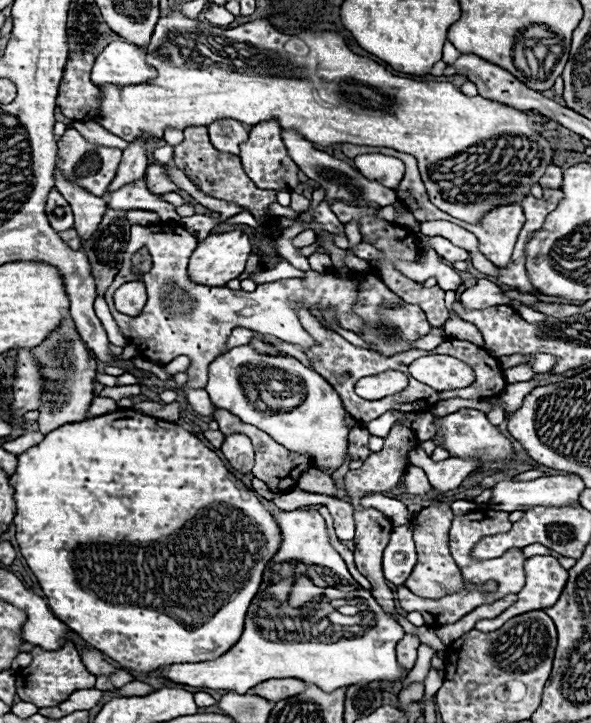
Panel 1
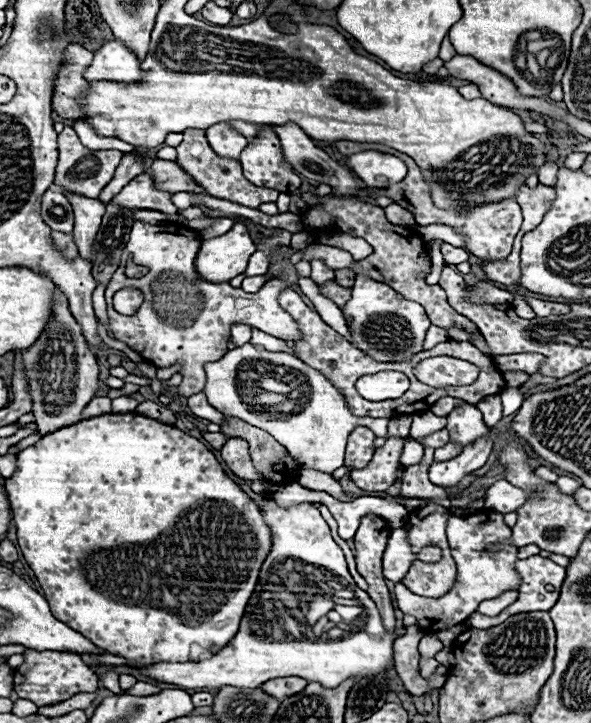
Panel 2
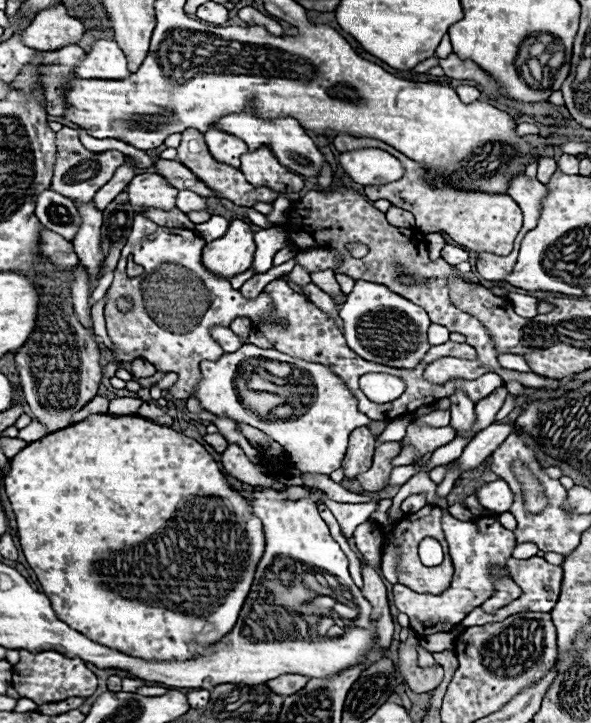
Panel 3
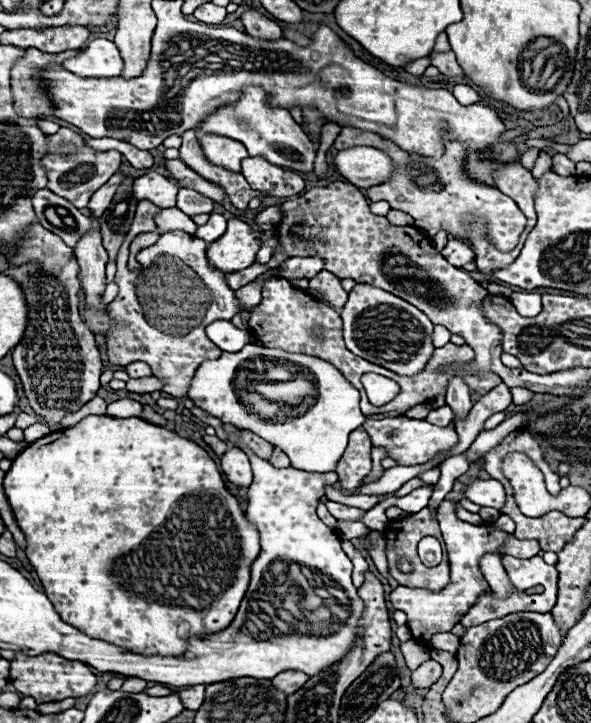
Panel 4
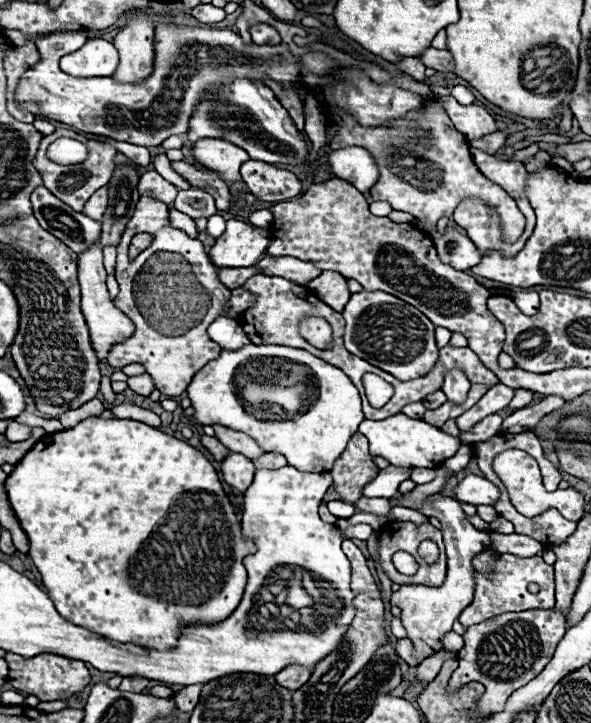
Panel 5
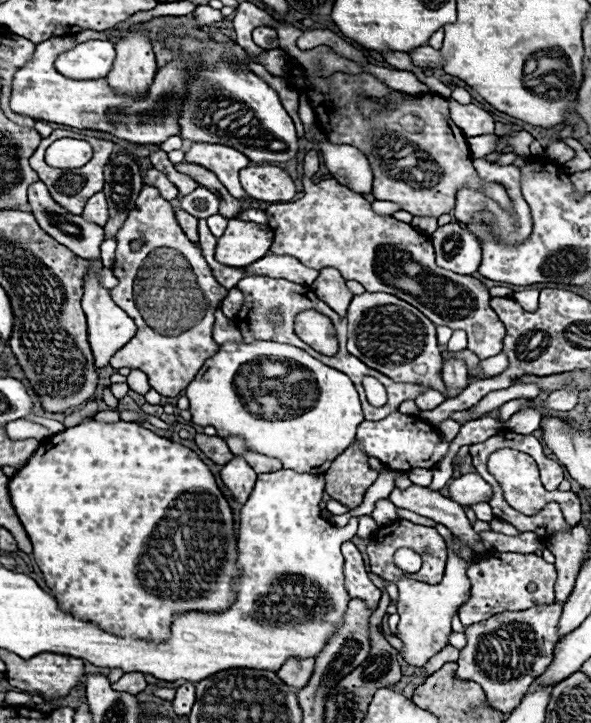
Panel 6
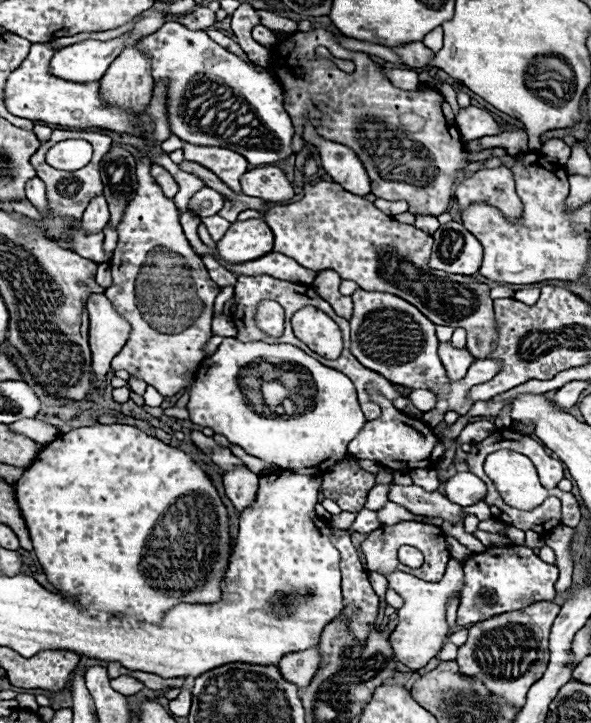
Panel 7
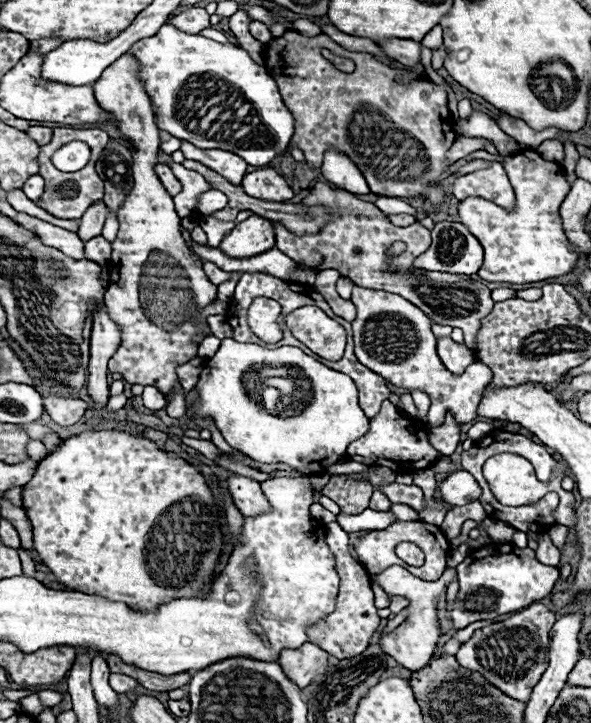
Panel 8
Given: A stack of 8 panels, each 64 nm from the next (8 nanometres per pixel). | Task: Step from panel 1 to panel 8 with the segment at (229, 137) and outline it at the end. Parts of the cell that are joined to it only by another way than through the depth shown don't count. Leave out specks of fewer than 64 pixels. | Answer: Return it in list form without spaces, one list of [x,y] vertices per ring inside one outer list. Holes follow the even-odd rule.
[[[182,142],[180,150],[184,152],[184,156],[188,160],[196,160],[204,166],[208,166],[210,170],[218,172],[220,176],[224,176],[230,184],[240,186],[248,164],[234,152],[226,152],[226,150],[202,150],[192,146],[190,142]]]

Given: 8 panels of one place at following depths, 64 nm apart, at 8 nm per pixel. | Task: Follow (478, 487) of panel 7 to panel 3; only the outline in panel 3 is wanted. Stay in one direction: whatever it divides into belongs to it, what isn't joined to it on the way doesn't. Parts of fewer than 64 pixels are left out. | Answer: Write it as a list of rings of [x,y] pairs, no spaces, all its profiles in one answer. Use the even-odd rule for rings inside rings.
[[[494,480],[494,482],[488,482],[484,484],[478,492],[476,492],[476,498],[480,500],[480,504],[486,508],[486,510],[492,510],[492,512],[508,512],[512,502],[514,502],[514,492],[510,490],[510,486],[502,480]]]

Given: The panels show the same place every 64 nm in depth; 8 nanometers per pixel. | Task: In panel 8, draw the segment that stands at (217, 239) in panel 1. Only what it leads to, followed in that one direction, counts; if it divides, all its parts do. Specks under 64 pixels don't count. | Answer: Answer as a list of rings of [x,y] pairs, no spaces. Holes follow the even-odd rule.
[[[250,216],[236,224],[218,246],[230,258],[250,258],[274,248],[272,222],[262,216]]]

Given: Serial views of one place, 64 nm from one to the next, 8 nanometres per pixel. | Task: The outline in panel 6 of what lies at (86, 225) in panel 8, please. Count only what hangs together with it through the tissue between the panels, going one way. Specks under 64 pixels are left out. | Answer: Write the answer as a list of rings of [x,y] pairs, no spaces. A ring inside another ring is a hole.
[[[104,192],[94,194],[94,196],[86,202],[82,216],[84,216],[86,220],[90,220],[90,222],[98,222],[98,226],[102,226],[102,222],[106,222],[106,218],[108,218],[108,208],[106,208],[106,196],[104,196]]]

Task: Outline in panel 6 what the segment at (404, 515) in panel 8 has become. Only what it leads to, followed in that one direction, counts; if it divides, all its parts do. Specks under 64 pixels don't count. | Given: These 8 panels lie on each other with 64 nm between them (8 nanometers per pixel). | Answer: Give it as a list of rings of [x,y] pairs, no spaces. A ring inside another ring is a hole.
[[[378,500],[376,506],[374,506],[374,516],[376,516],[376,524],[378,526],[392,524],[394,520],[398,520],[396,506],[390,500]]]

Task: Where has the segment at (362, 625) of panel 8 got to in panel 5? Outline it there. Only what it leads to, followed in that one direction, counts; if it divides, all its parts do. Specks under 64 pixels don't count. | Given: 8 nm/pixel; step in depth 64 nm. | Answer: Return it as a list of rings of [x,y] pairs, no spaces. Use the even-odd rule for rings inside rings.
[[[344,540],[342,550],[344,550],[344,554],[348,556],[348,560],[352,564],[352,590],[354,590],[354,594],[360,594],[360,592],[376,594],[378,586],[376,586],[376,582],[374,582],[374,578],[368,570],[366,558],[358,550],[358,546],[354,546],[350,540]]]

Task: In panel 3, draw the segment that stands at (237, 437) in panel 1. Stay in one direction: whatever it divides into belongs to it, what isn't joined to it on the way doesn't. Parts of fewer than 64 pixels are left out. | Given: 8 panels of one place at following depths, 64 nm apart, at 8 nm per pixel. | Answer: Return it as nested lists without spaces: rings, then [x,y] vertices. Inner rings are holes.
[[[228,444],[228,448],[222,452],[222,464],[226,472],[240,482],[252,484],[252,486],[268,486],[268,476],[262,474],[244,454],[244,450],[238,444]]]

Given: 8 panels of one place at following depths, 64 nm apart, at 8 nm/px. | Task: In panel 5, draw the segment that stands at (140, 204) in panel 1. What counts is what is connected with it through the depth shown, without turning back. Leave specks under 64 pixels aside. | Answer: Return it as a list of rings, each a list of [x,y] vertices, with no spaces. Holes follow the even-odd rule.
[[[150,170],[150,172],[146,172],[146,174],[142,174],[142,176],[140,176],[138,192],[140,192],[140,194],[150,192],[150,196],[152,196],[154,200],[160,200],[160,202],[164,202],[164,204],[172,206],[172,204],[174,204],[176,194],[178,194],[178,188],[176,188],[174,184],[166,182],[158,172]]]

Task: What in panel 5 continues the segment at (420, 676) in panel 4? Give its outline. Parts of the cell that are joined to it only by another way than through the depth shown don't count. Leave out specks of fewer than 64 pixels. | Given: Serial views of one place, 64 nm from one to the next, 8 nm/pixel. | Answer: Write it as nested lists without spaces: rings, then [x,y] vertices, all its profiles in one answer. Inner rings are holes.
[[[434,654],[430,658],[426,658],[418,668],[416,668],[416,680],[422,684],[428,684],[430,680],[434,680],[434,676],[440,672],[442,666],[442,654]]]

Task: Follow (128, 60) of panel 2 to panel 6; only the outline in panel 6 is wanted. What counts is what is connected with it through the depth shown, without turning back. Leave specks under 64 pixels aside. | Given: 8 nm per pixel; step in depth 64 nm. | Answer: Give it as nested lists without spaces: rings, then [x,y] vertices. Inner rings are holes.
[[[88,40],[60,54],[56,70],[68,78],[106,78],[116,57],[115,43],[110,40]]]

